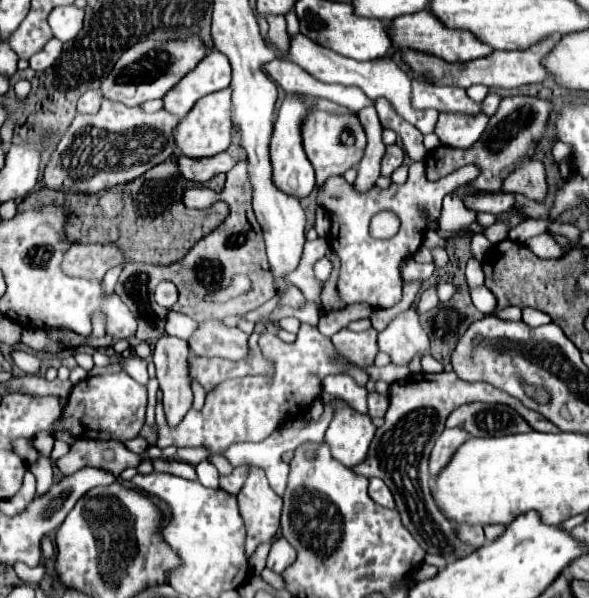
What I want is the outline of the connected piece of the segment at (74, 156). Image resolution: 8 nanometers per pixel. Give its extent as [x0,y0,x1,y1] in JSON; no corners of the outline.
[44,100,180,192]

